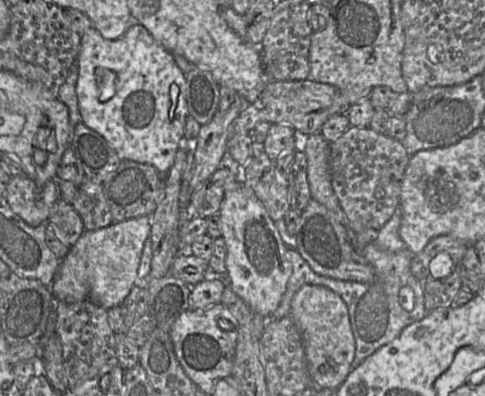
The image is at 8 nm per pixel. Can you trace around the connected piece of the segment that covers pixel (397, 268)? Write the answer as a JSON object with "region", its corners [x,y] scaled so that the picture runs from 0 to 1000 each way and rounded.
{"region":[[[771,611],[755,619],[742,641],[767,672],[773,705],[767,715],[693,707],[649,689],[610,629],[594,626],[592,657],[602,667],[602,692],[577,768],[555,806],[579,806],[598,795],[600,760],[629,717],[668,722],[695,740],[711,763],[732,859],[732,896],[724,934],[784,876],[812,859],[841,821],[870,808],[878,793],[874,717],[847,687],[849,639],[831,631],[806,636],[784,629]]]}

